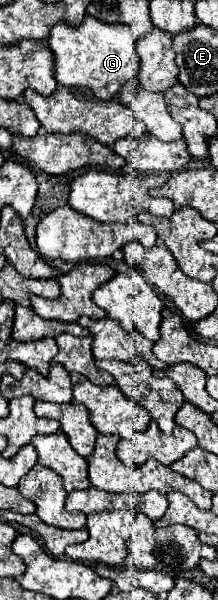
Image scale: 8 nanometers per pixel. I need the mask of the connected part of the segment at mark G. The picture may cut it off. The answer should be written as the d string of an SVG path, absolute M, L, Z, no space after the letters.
M85 16L83 24L75 28L69 24L55 24L47 42L55 56L55 80L65 88L91 94L97 100L113 100L121 88L137 76L137 40L125 24L103 24L91 16Z

